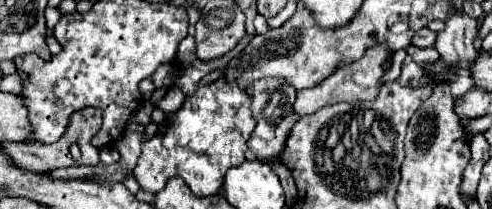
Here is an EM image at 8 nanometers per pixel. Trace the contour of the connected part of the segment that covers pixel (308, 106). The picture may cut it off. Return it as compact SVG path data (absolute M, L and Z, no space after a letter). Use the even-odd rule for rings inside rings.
M376 45L376 49L368 49L364 53L364 57L358 59L356 63L350 63L350 65L340 67L334 75L330 75L328 79L324 79L324 83L320 83L316 87L310 87L310 89L296 91L294 113L298 117L304 117L304 115L316 113L318 109L322 109L326 105L334 105L334 103L342 103L342 101L346 101L346 103L362 103L362 101L376 99L376 95L380 91L380 77L384 75L382 65L384 65L386 59L390 59L388 49Z

